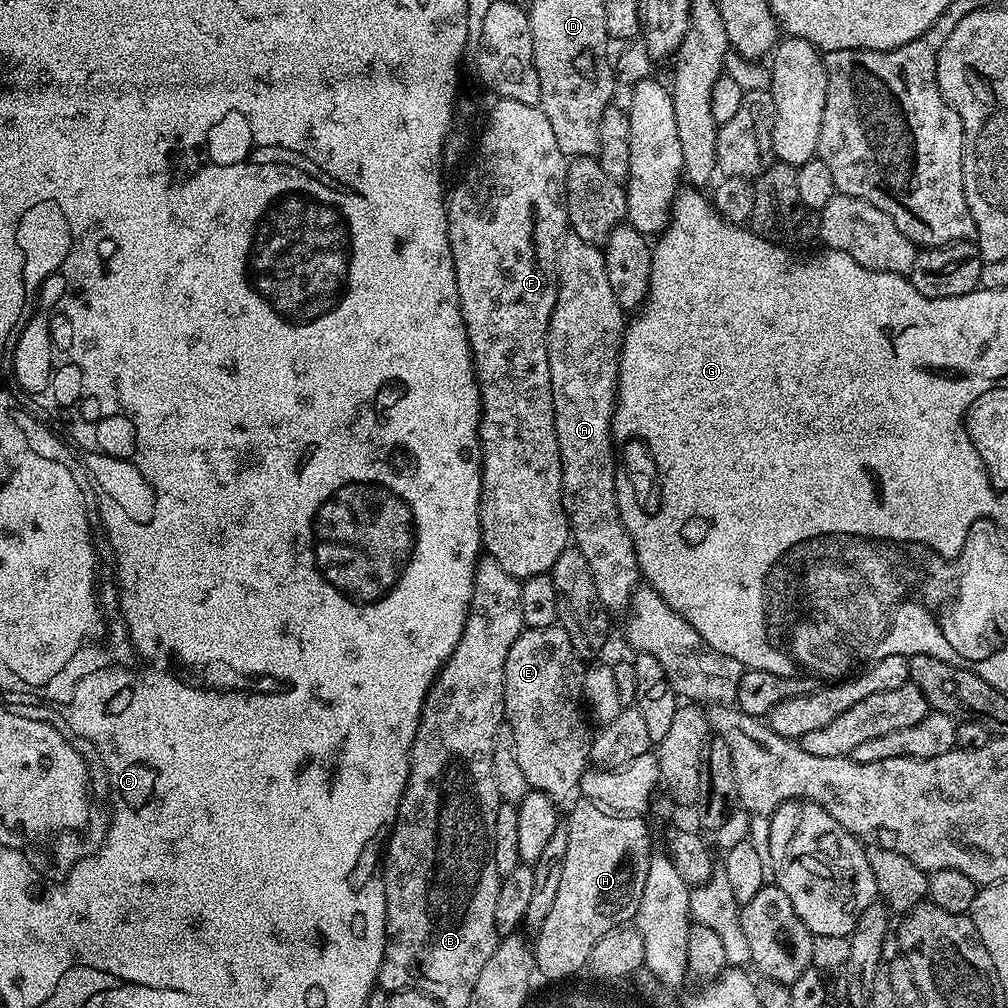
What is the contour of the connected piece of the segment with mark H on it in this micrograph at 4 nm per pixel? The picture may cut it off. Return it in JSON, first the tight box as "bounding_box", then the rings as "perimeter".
{"bounding_box":[534,799,654,982],"perimeter":[[[581,799],[580,804],[576,804],[572,808],[572,813],[567,813],[566,827],[568,837],[566,838],[566,862],[562,865],[562,882],[558,885],[558,895],[554,897],[554,906],[550,909],[550,914],[546,914],[546,922],[542,922],[542,926],[535,933],[536,944],[534,943],[534,955],[536,958],[535,971],[545,976],[548,982],[557,982],[559,980],[567,980],[579,972],[580,967],[590,953],[592,943],[597,938],[603,938],[606,934],[610,934],[616,928],[622,928],[634,920],[635,912],[640,910],[642,902],[642,890],[646,886],[646,874],[650,870],[650,862],[654,855],[652,849],[652,836],[648,833],[648,824],[644,821],[643,815],[626,816],[619,812],[609,812],[607,808],[600,808],[597,804],[592,804],[586,799]]]}

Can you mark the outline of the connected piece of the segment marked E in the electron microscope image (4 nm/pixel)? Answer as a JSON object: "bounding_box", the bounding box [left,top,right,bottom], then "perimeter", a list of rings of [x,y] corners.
{"bounding_box":[504,626,590,798],"perimeter":[[[559,626],[525,628],[514,646],[510,646],[510,654],[506,654],[504,719],[514,734],[518,763],[522,765],[522,774],[526,774],[529,789],[544,792],[553,798],[575,793],[580,787],[581,778],[590,767],[589,721],[582,703],[585,667],[585,661],[570,642],[570,634],[566,634],[566,630]]]}

